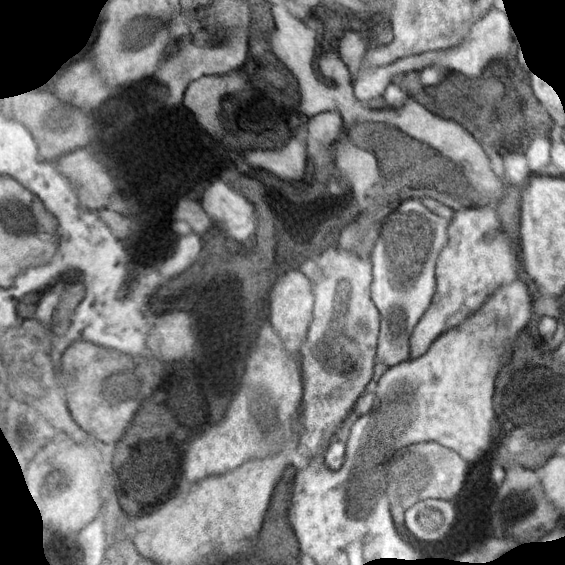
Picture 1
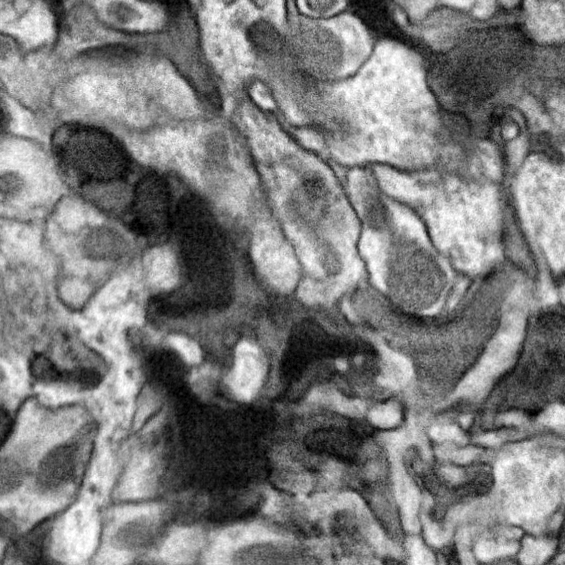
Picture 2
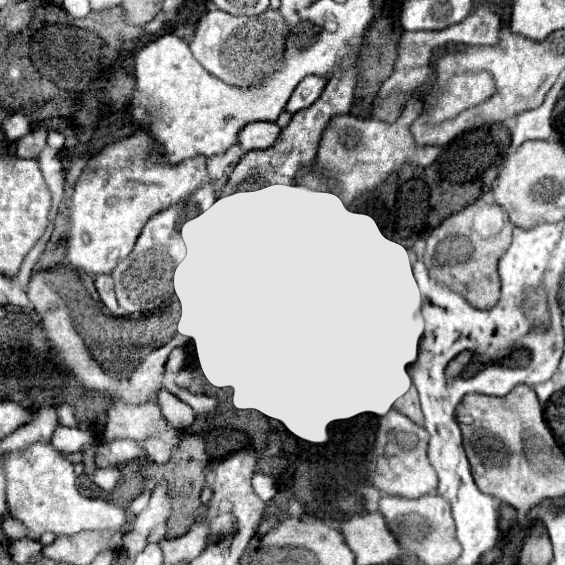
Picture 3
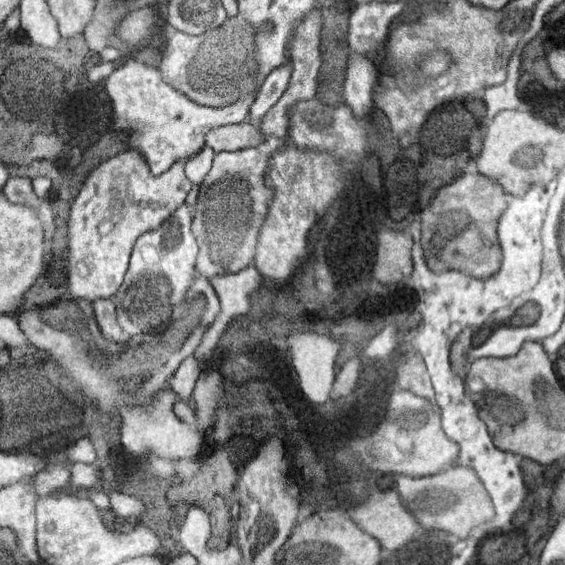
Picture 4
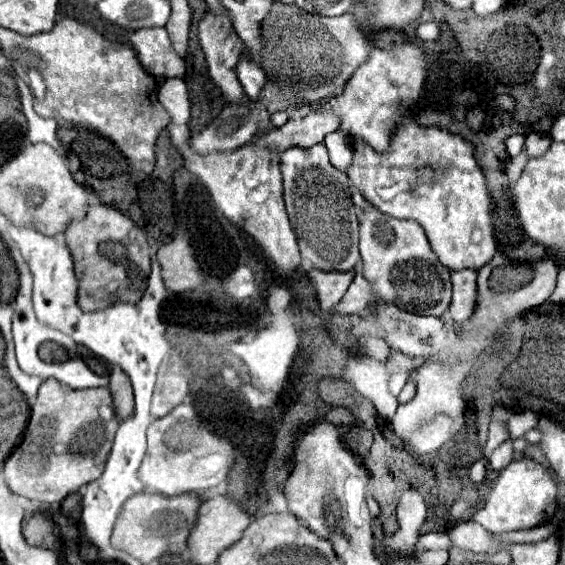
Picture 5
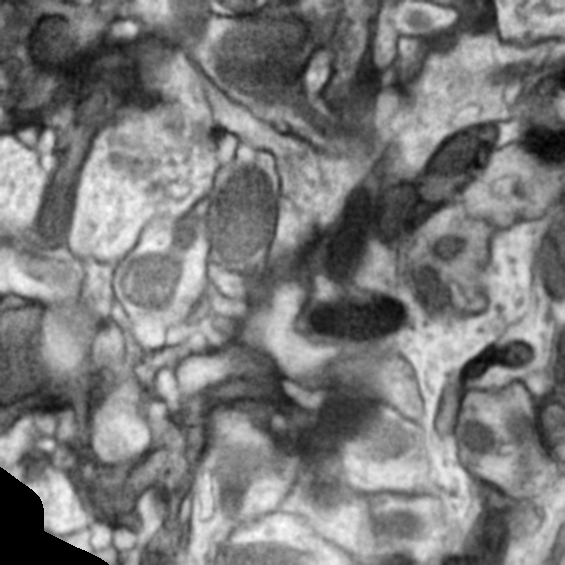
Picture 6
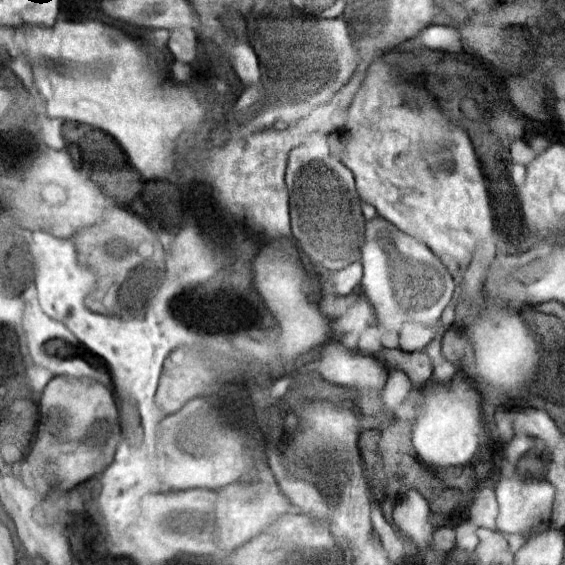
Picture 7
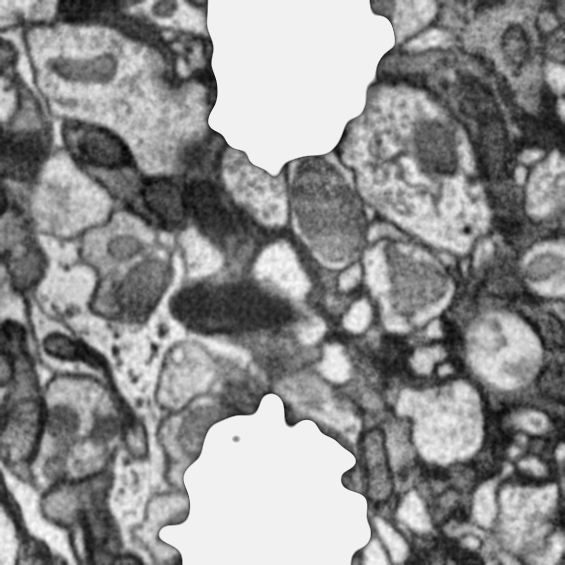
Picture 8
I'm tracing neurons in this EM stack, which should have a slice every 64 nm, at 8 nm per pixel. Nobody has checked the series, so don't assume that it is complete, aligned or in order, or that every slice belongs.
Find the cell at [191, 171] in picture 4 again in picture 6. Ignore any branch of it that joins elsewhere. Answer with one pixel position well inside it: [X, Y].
[227, 144]

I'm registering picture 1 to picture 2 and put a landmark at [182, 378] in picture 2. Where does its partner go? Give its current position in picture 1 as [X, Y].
[172, 231]

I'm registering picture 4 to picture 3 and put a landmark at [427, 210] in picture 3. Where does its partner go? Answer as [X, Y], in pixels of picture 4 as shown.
[420, 190]

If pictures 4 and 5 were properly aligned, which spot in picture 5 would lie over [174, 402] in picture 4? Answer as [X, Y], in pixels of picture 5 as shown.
[409, 385]

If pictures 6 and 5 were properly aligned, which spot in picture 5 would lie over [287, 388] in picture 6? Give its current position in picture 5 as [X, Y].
[282, 387]

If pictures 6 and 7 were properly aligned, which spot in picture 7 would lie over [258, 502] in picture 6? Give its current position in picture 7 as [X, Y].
[307, 505]

